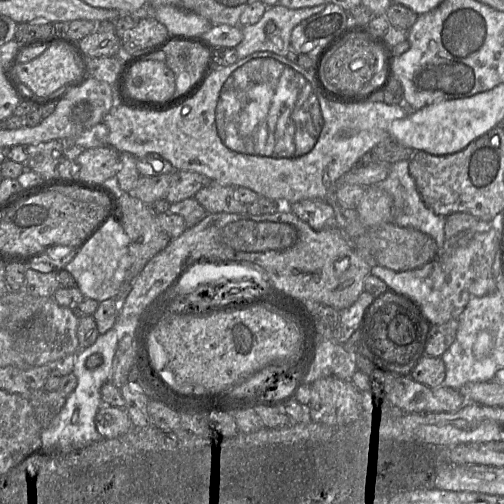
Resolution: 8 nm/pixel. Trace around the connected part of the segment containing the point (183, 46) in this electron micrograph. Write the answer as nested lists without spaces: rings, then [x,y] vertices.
[[[196,39],[170,42],[165,48],[165,64],[175,76],[176,92],[186,93],[201,77],[207,60],[207,51]]]

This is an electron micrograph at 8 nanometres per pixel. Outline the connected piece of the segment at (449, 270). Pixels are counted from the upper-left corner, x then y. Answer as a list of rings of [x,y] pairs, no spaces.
[[[481,221],[478,226],[446,239],[445,249],[442,249],[440,256],[420,268],[408,271],[394,271],[384,266],[373,265],[371,274],[385,282],[389,290],[409,298],[430,325],[441,325],[447,321],[458,319],[470,298],[473,297],[469,292],[469,287],[481,274],[493,273],[493,265],[497,255],[499,268],[501,238],[501,231],[497,226],[497,222]]]

